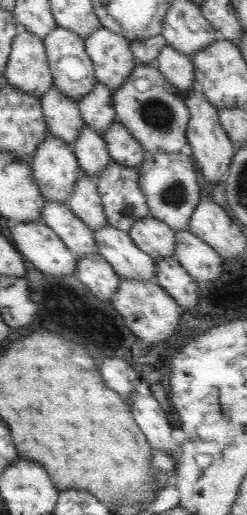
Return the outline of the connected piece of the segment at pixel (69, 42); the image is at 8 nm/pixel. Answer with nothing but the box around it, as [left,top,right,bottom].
[42,26,96,102]

